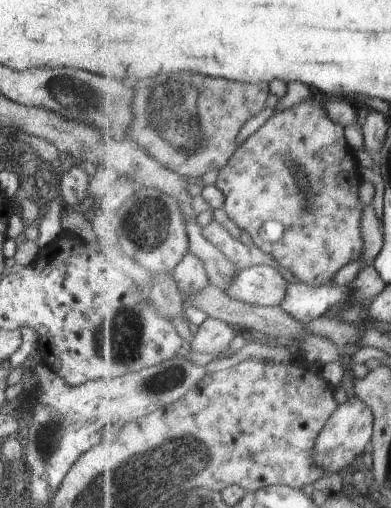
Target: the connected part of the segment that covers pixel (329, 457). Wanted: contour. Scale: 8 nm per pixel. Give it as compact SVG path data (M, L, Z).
M351 395L347 401L338 406L327 421L325 430L319 434L315 448L315 462L327 472L342 472L348 468L353 460L370 448L374 434L374 420L373 410L361 398Z

